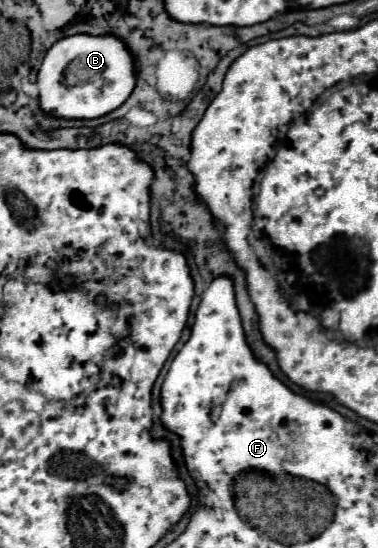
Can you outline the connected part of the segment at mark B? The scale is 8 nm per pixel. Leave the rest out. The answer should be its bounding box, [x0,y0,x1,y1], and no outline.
[37,34,133,120]

